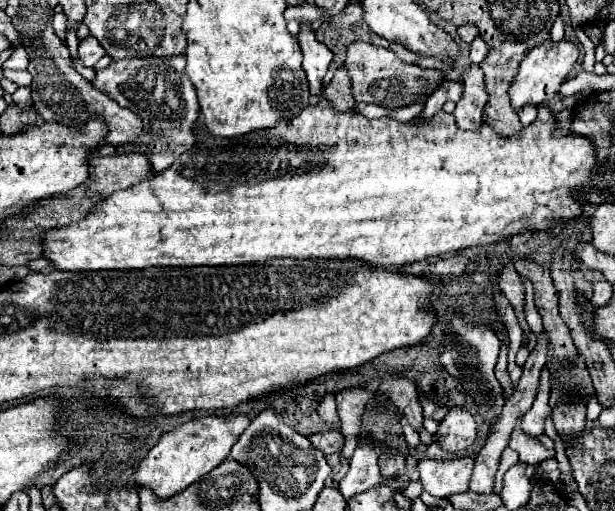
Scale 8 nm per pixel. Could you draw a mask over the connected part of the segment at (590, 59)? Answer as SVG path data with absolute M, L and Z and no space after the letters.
M578 28L578 30L576 30L576 36L578 36L578 40L582 42L582 46L584 46L585 50L585 56L582 63L583 70L586 72L593 72L594 64L596 63L595 48L592 46L592 42L588 40L588 36L584 34L584 30L582 30L582 28Z

